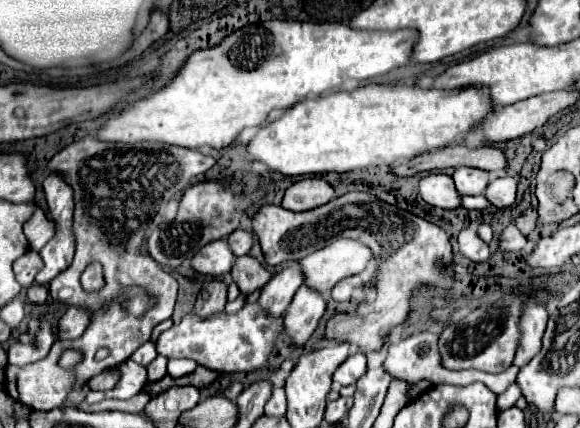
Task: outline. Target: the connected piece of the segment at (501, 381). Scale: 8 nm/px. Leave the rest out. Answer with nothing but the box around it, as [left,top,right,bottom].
[485,365,519,395]

